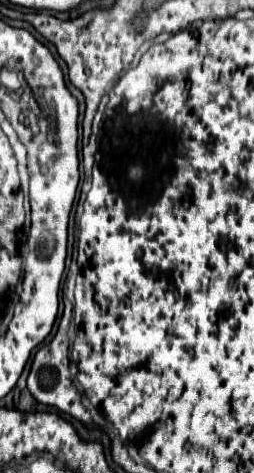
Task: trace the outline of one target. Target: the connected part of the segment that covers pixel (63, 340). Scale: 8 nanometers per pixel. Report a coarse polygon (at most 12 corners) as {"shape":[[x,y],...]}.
{"shape":[[67,320],[35,354],[27,388],[91,428],[69,382]]}

